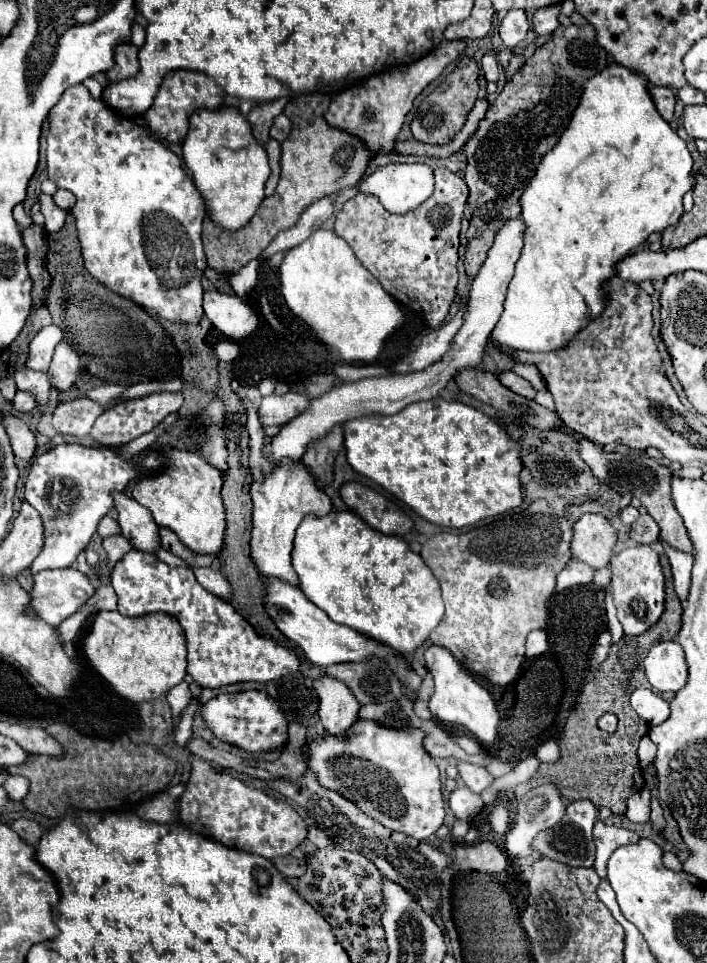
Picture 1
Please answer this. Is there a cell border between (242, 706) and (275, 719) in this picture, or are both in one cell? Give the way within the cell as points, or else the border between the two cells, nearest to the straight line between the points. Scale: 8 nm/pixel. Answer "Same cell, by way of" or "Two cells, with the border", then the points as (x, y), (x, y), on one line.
Same cell, by way of (251, 706)

